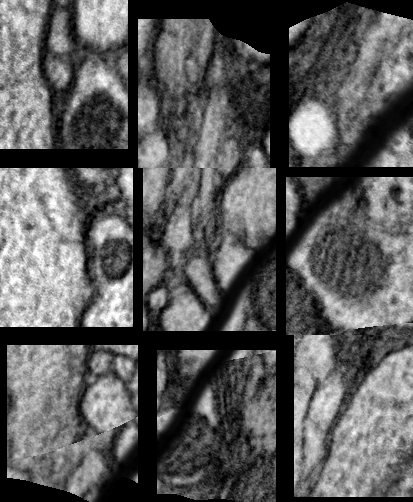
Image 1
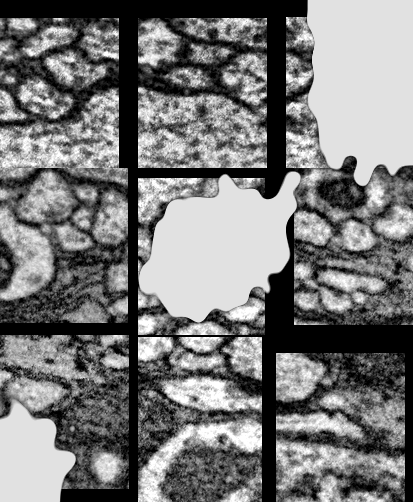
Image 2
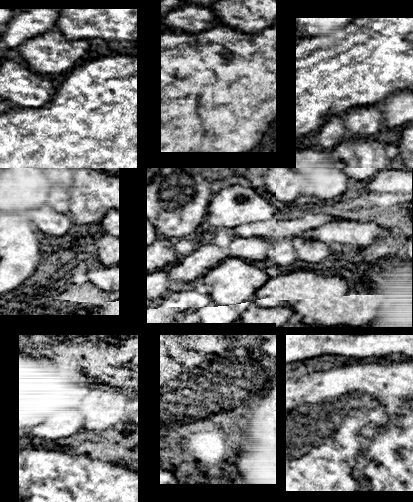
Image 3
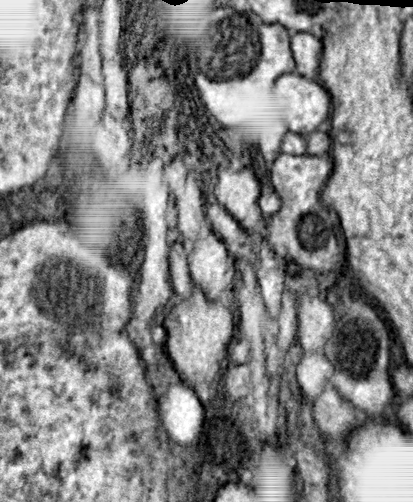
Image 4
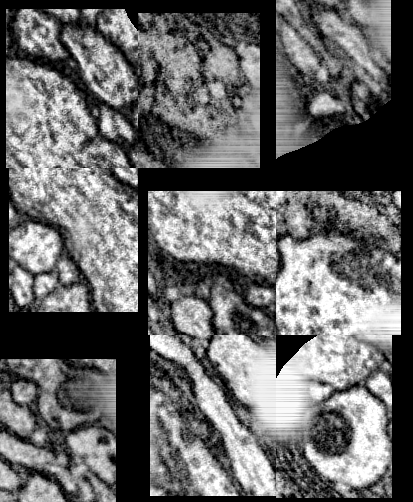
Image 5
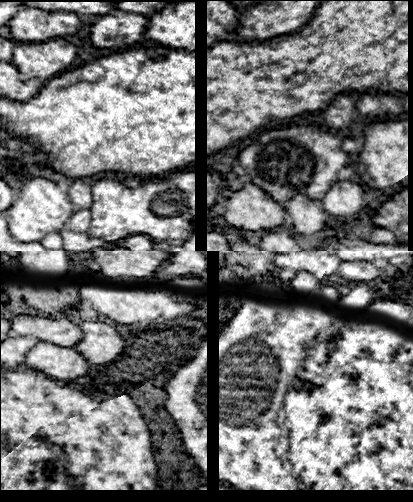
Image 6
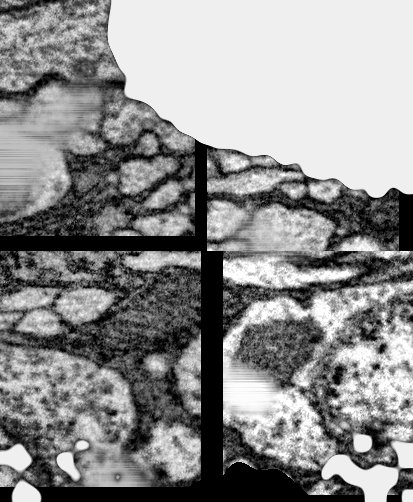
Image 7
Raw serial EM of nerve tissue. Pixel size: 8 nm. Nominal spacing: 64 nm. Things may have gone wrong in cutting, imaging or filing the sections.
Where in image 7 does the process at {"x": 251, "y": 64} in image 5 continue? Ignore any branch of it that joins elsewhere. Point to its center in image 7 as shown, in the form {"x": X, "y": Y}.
{"x": 167, "y": 193}

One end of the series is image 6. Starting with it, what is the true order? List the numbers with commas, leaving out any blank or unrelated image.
6, 1, 4, 7, 2, 3, 5

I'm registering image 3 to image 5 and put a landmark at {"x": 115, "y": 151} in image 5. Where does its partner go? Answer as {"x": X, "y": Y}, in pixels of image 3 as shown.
{"x": 222, "y": 31}

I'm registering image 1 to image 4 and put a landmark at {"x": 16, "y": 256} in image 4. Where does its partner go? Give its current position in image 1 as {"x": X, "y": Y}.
{"x": 390, "y": 306}

